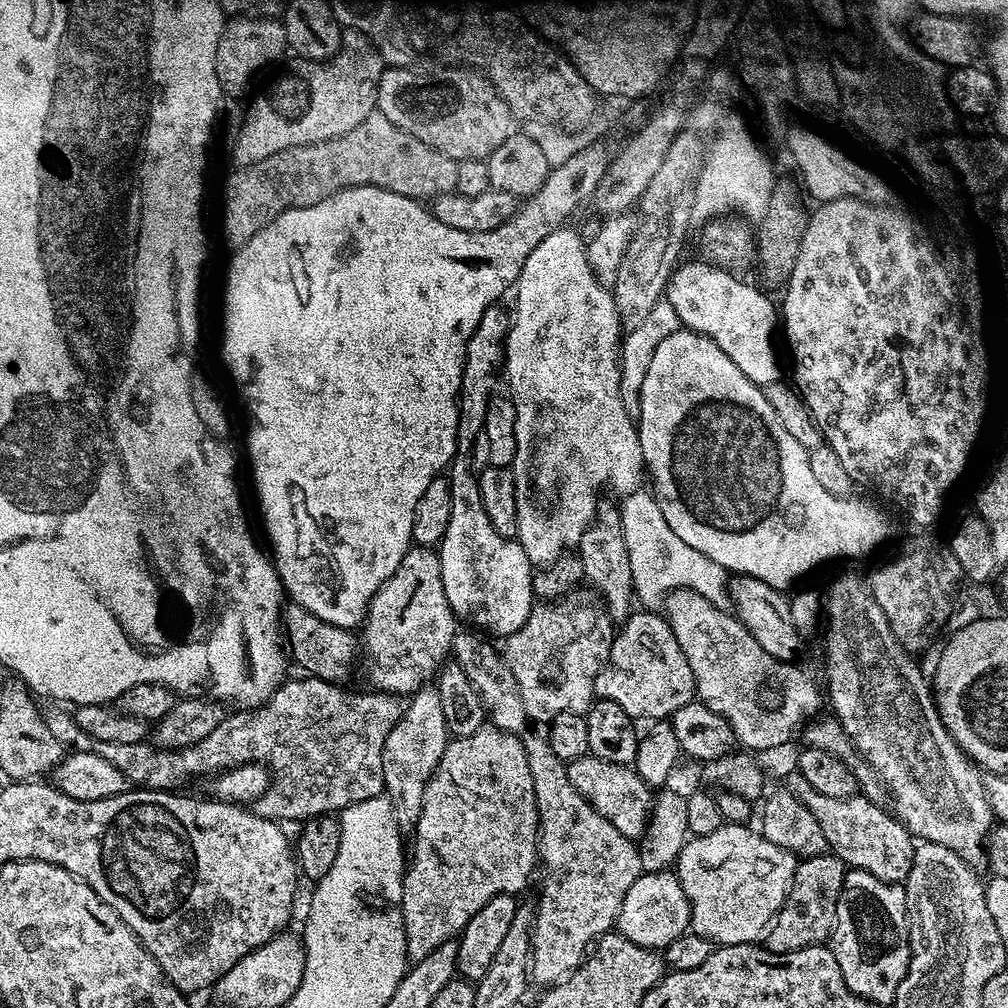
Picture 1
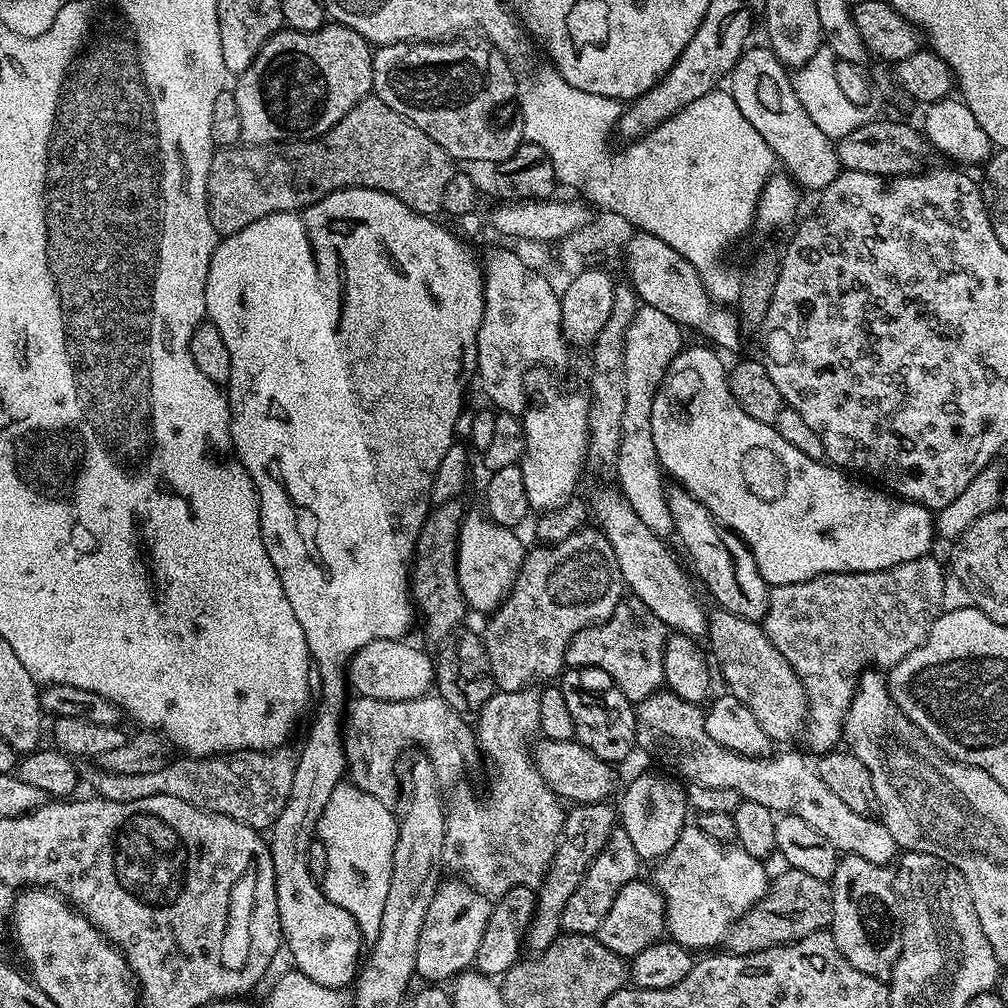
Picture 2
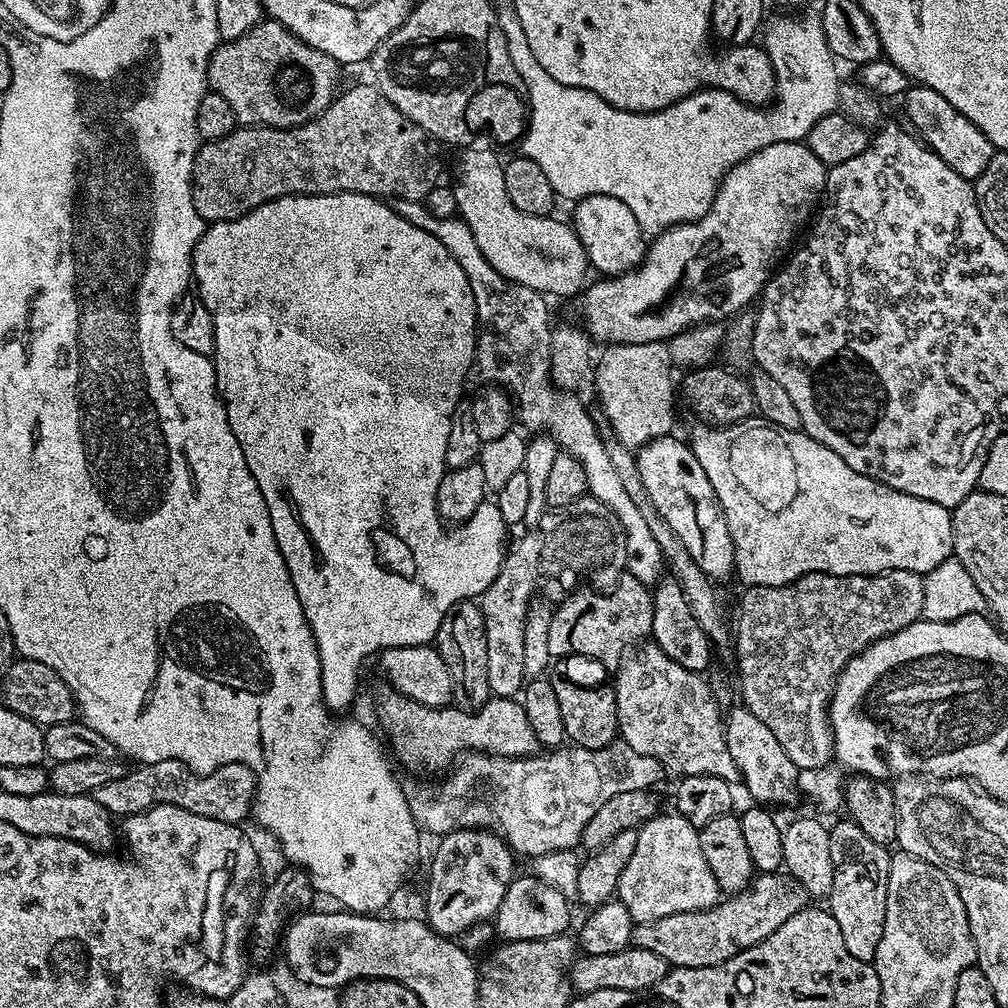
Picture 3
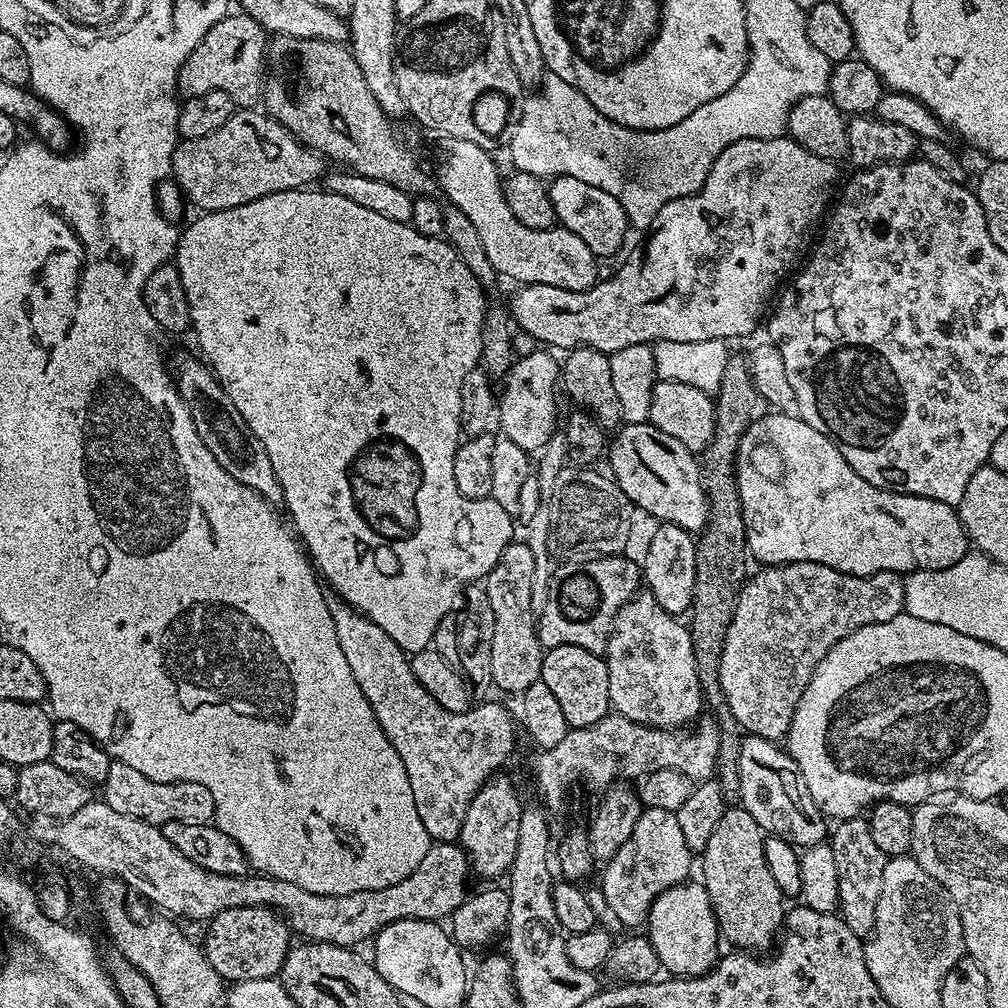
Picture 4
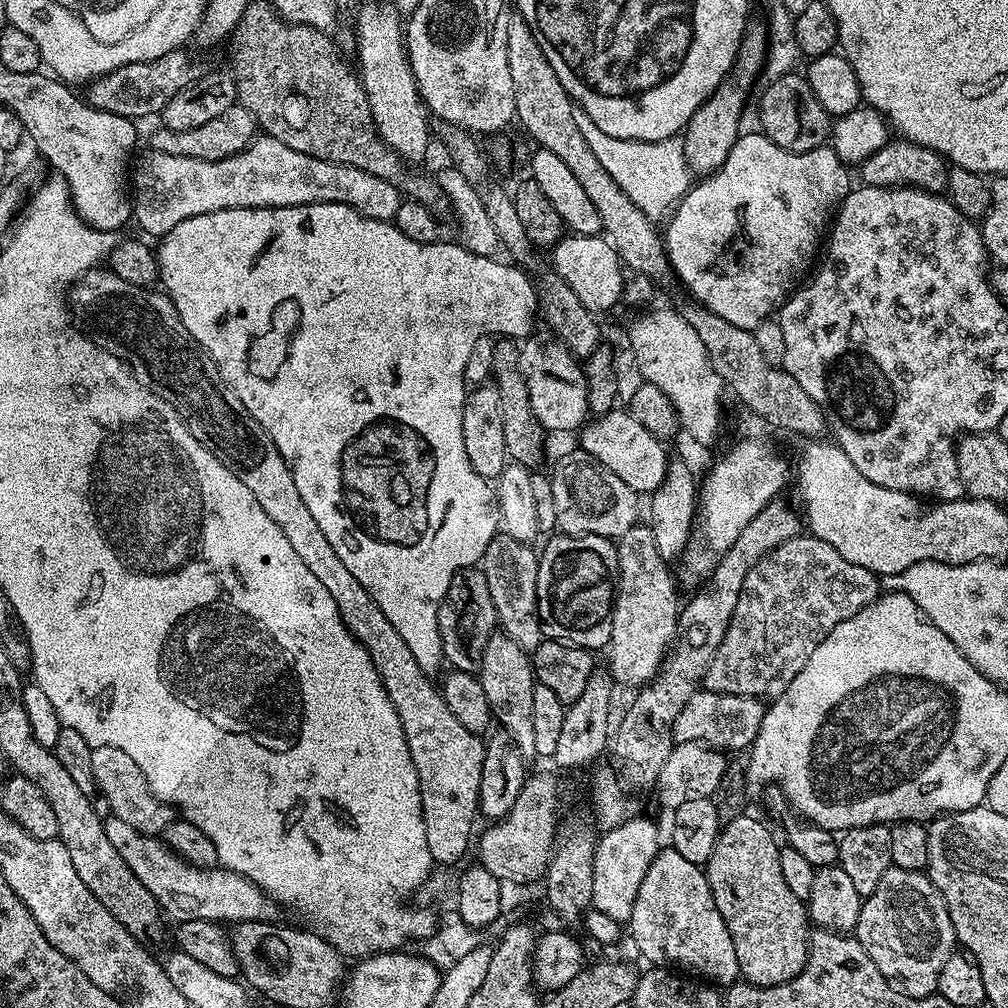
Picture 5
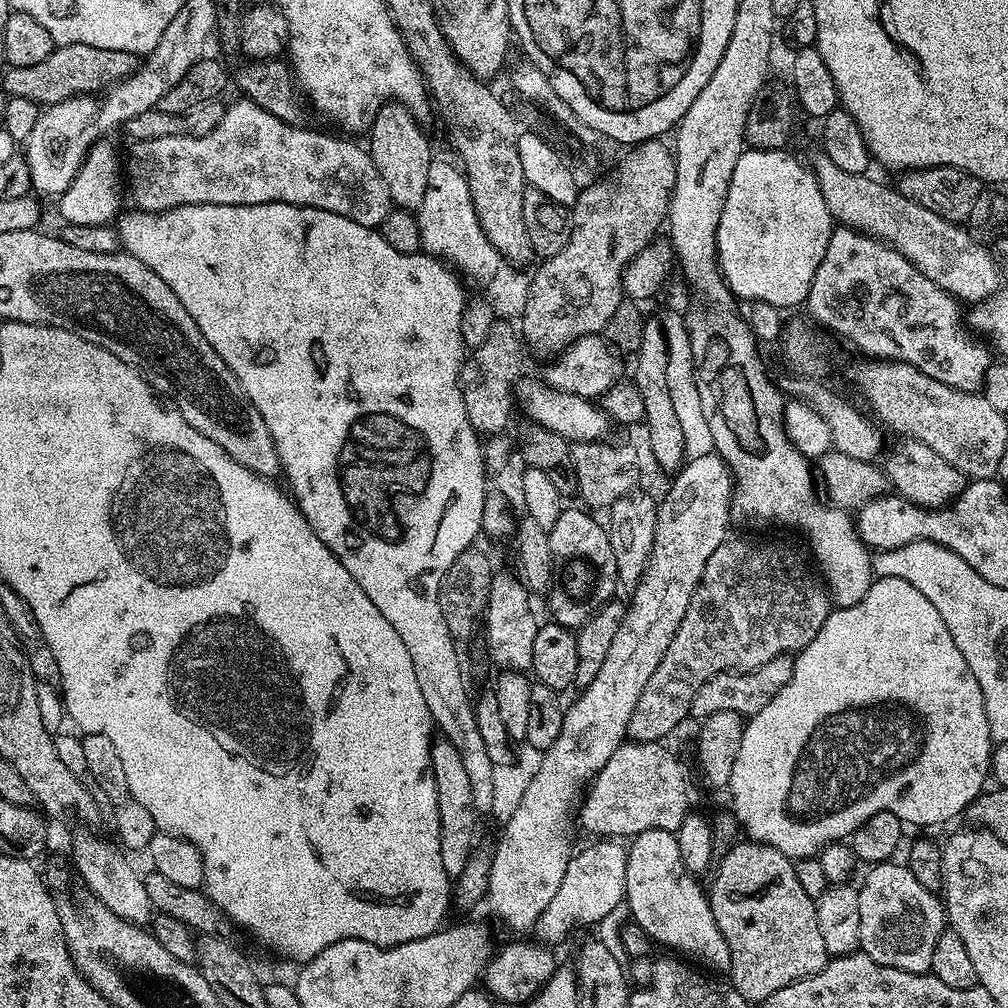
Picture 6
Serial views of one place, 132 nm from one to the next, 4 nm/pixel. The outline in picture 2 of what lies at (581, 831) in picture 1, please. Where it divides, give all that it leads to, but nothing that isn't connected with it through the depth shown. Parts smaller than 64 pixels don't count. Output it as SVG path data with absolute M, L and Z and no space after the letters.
M621 826L613 827L612 837L595 858L592 865L584 873L584 881L574 890L574 894L566 902L566 910L562 910L561 929L565 933L578 936L590 936L596 933L602 918L606 918L610 906L614 906L614 898L618 898L618 890L637 879L642 859L635 852L634 845L627 837L626 830Z

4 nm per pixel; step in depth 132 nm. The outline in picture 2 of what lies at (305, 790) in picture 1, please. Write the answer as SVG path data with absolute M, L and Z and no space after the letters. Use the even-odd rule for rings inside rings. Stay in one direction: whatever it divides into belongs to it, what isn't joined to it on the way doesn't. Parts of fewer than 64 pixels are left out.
M439 694L410 698L406 702L382 702L365 696L356 696L353 701L347 705L342 721L346 768L351 783L386 805L397 803L396 759L411 744L420 744L424 751L421 753L431 762L441 785L454 783L478 757L478 736L473 725L452 710ZM288 750L266 752L229 752L207 758L173 759L155 774L114 774L92 770L86 780L92 783L97 797L110 802L138 802L138 798L173 796L190 802L190 806L204 812L217 812L229 816L257 830L271 829L282 814L290 794L296 761Z

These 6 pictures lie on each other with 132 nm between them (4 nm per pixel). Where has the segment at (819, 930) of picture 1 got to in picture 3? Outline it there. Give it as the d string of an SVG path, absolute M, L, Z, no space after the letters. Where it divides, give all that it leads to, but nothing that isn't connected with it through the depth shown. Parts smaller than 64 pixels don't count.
M787 871L766 872L757 875L752 883L744 889L721 899L714 907L704 912L679 912L666 918L658 918L654 922L633 923L631 947L654 950L654 954L662 954L670 966L680 966L684 960L684 936L692 932L692 924L696 924L696 960L695 967L713 968L770 938L782 922L794 918L803 908L809 907L808 891Z

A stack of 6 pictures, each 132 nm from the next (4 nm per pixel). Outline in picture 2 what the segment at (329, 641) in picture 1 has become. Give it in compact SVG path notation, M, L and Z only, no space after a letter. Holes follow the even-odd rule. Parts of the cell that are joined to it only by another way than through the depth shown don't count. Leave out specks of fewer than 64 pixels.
M407 639L375 640L350 657L346 664L346 680L356 687L356 696L382 702L406 702L410 698L429 695L434 684L434 662ZM352 683L352 684L351 684ZM429 687L429 688L428 688Z

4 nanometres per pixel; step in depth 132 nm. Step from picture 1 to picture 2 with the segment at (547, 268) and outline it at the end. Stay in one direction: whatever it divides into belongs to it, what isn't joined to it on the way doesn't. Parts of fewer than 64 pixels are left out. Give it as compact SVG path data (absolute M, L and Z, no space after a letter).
M583 391L556 392L523 413L524 456L519 462L529 509L543 514L560 507L573 495L580 466L588 455L588 401Z

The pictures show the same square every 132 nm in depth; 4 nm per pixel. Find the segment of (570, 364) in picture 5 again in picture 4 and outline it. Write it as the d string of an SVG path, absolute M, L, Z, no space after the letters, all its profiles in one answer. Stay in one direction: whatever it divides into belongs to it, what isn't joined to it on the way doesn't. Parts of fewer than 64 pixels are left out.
M536 348L529 353L517 357L509 371L502 378L502 392L499 391L496 407L496 424L500 426L501 435L526 449L529 454L538 452L546 445L550 437L557 431L556 426L556 402L552 399L552 386L557 383L560 368L558 362L550 356L549 351Z

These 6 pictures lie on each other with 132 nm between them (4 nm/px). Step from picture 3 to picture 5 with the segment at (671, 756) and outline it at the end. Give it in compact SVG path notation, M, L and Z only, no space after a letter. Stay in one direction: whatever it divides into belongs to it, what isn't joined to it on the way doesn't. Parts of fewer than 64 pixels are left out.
M629 534L619 537L616 544L620 578L616 582L616 599L612 605L612 637L606 645L608 662L606 665L617 685L636 684L643 686L653 680L664 663L668 649L672 647L678 635L678 603L676 604L676 584L672 581L669 561L658 552L654 538L649 534L636 536Z

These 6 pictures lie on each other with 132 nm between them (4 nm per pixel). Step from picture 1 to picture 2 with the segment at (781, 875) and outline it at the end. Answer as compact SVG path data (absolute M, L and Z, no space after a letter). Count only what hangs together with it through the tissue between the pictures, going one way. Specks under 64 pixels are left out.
M685 826L681 830L673 848L658 860L655 867L657 868L654 883L664 899L667 935L689 950L697 950L696 948L710 950L713 949L710 947L719 940L721 943L736 923L736 919L746 914L746 910L750 910L762 899L770 883L770 875L768 876L767 870L764 869L765 861L746 854L746 850L739 846L725 847L702 834L702 830L695 826Z

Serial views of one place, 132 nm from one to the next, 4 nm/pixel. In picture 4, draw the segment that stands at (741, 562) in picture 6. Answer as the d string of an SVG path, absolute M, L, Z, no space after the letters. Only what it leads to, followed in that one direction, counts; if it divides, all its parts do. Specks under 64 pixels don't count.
M790 562L789 564L774 564L764 566L759 569L761 572L756 577L745 583L744 588L740 591L740 597L734 610L734 618L728 627L726 642L722 648L722 666L720 667L720 681L722 682L722 694L726 694L726 702L730 702L730 710L734 718L740 723L741 729L747 735L761 736L767 740L783 741L788 735L788 727L794 718L794 710L822 658L830 654L830 650L842 638L854 634L867 624L877 624L878 622L890 622L890 618L901 615L904 612L904 581L901 573L898 572L875 572L869 576L855 576L846 574L842 570L834 570L830 566L822 566L818 562Z

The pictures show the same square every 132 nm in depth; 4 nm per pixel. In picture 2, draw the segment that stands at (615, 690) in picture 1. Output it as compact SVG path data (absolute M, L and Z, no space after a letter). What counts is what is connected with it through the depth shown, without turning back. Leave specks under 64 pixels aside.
M621 599L608 620L572 633L565 649L564 663L573 668L601 668L633 702L661 691L666 627L640 600Z

